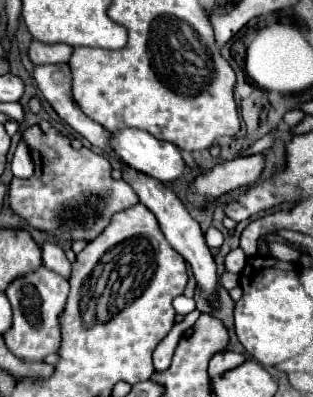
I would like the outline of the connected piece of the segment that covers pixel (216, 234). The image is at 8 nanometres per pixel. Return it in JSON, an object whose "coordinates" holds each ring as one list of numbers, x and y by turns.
{"coordinates":[[209,227,207,229,207,233,205,233,205,243,211,247,211,249,217,249,217,247,221,247,223,245,223,233,219,231,219,229,215,229,215,227]]}

